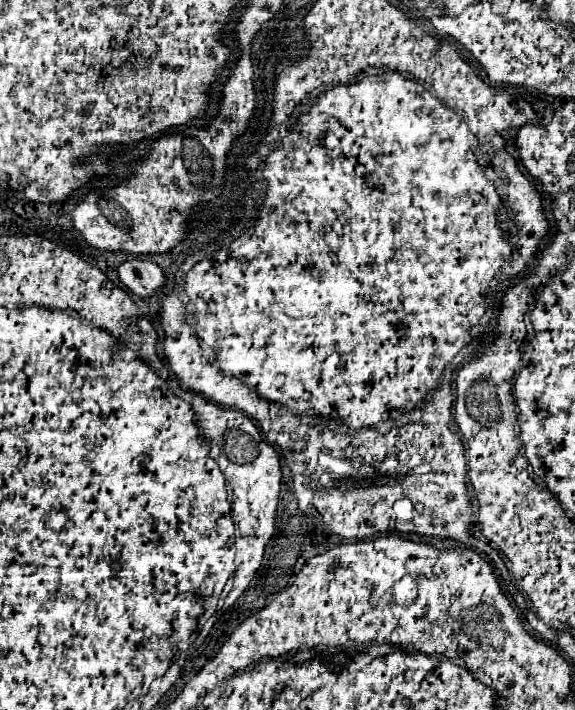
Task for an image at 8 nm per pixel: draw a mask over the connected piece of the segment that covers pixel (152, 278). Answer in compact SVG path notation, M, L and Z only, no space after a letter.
M139 256L127 258L123 264L119 264L117 274L119 280L139 296L151 296L165 282L163 270L155 262Z

